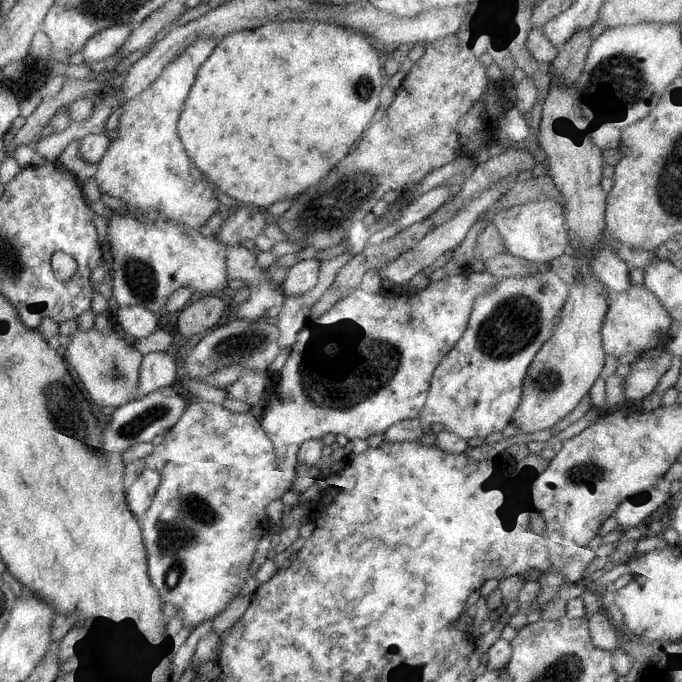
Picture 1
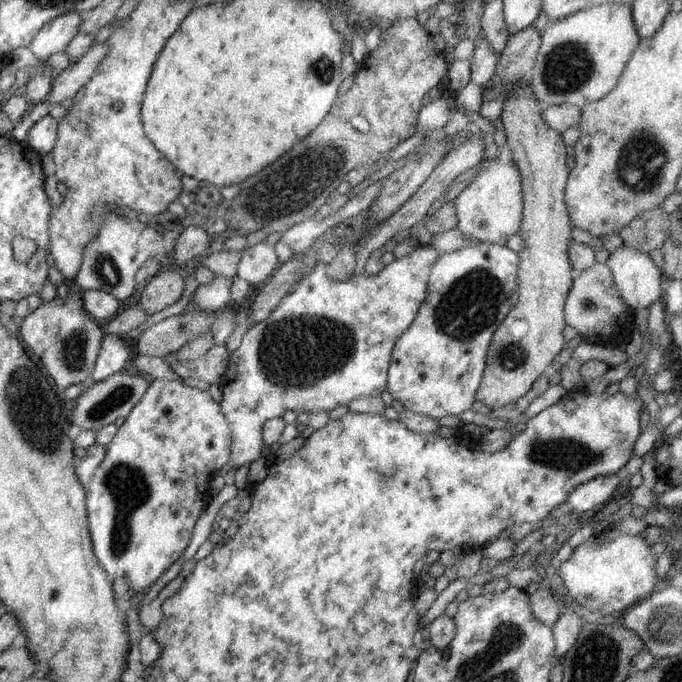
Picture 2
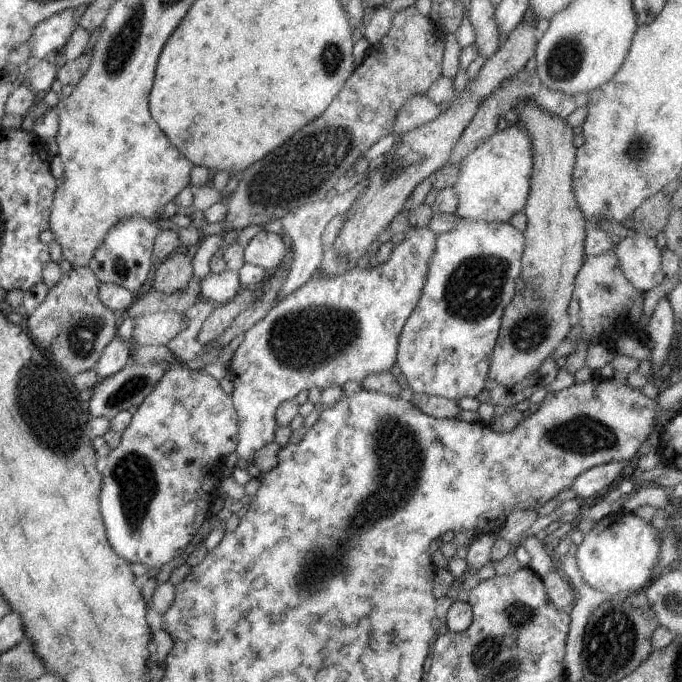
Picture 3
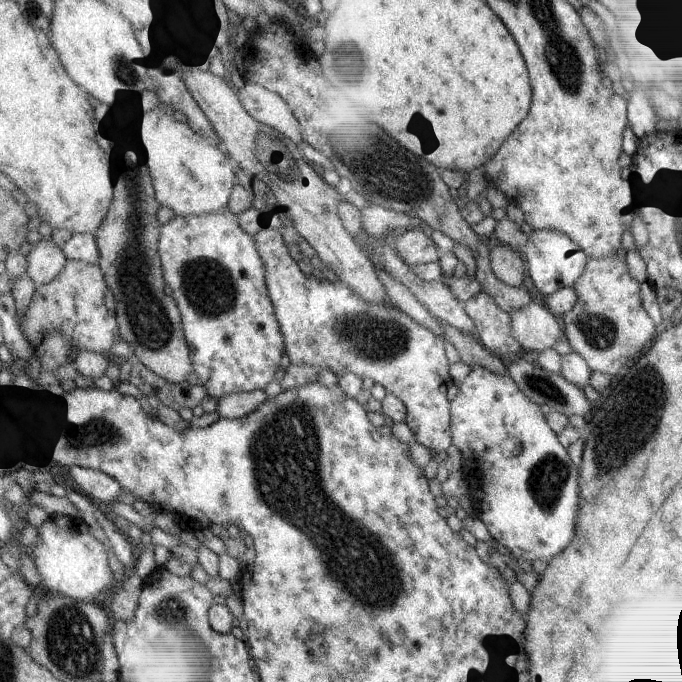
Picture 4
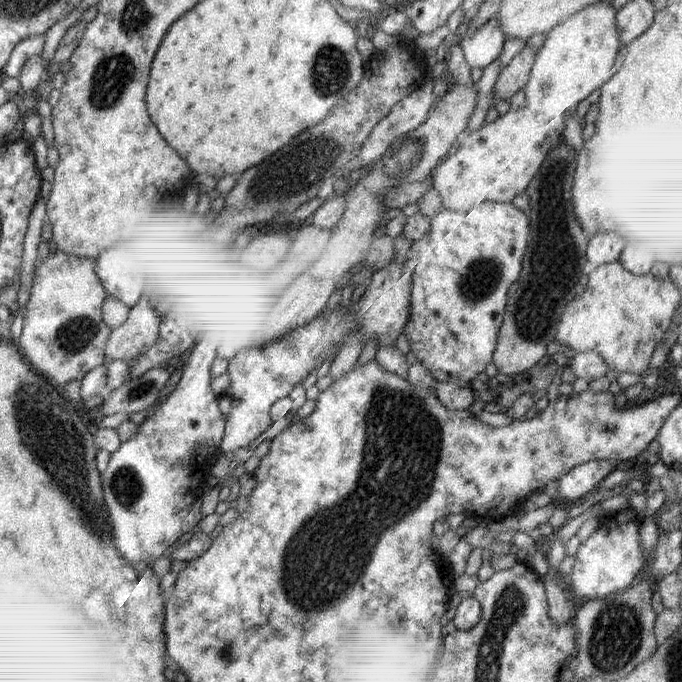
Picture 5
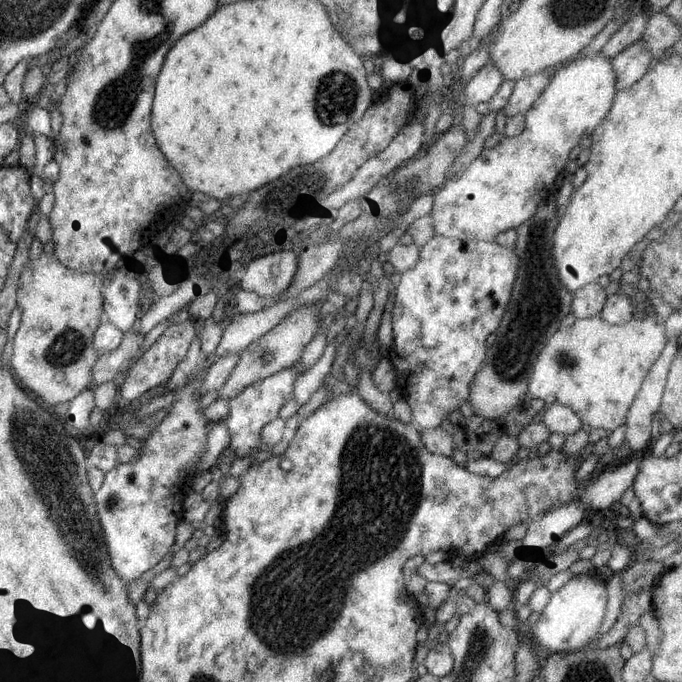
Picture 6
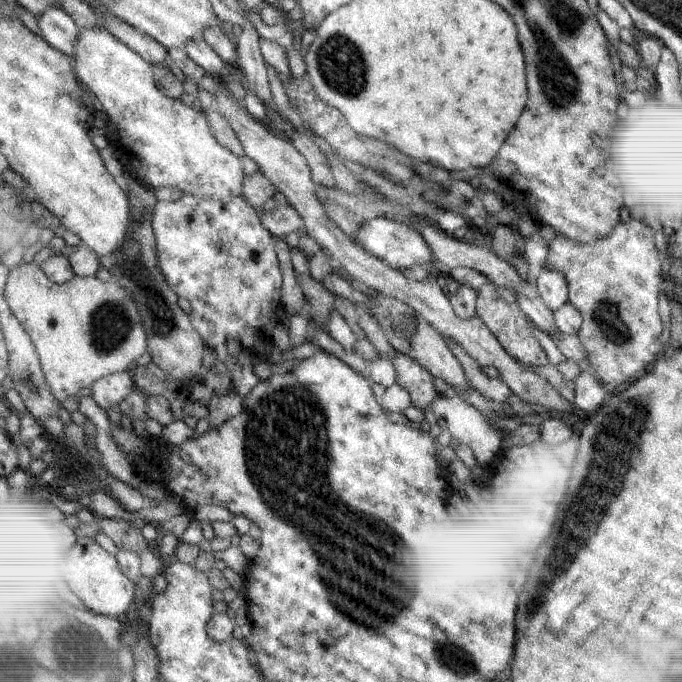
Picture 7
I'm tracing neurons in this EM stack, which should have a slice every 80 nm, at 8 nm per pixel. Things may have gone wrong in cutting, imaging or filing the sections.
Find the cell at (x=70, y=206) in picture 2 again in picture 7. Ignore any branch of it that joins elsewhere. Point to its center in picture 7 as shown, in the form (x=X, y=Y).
(x=561, y=160)

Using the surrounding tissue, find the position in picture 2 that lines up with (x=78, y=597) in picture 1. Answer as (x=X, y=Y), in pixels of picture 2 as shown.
(x=22, y=574)

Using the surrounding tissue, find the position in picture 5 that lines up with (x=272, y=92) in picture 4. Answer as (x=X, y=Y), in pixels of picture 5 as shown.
(x=403, y=98)

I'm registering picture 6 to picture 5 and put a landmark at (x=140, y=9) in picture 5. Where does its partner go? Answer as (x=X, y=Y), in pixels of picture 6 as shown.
(x=146, y=29)

